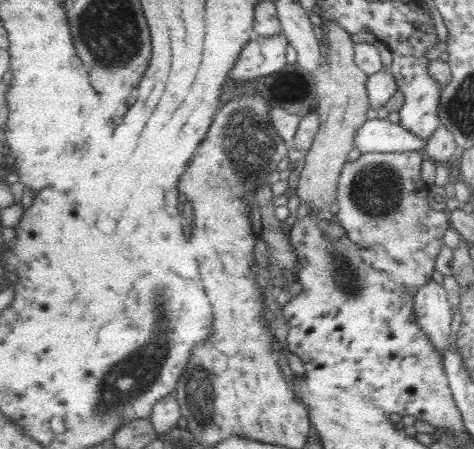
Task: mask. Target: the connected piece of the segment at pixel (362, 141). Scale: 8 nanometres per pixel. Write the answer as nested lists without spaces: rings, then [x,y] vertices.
[[[367,119],[357,130],[355,148],[361,154],[371,152],[391,153],[419,151],[425,142],[414,133],[407,131],[400,123],[392,123],[388,119]]]

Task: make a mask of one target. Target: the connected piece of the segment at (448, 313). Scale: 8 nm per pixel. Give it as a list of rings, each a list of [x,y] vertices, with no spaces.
[[[429,280],[415,294],[414,315],[418,327],[422,328],[434,348],[445,356],[448,337],[451,336],[453,312],[442,283]]]

